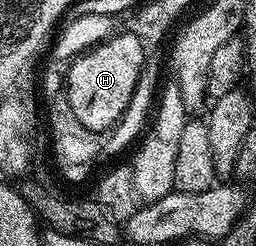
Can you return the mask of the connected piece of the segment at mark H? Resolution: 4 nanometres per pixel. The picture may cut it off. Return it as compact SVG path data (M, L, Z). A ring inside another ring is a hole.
M129 31L115 32L101 44L74 58L65 82L66 102L84 127L93 133L105 134L105 129L112 128L118 120L119 124L127 116L130 100L142 76L144 60L140 39L136 39L136 35Z

